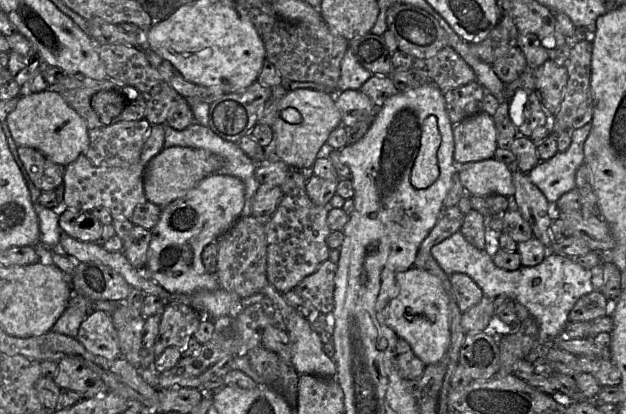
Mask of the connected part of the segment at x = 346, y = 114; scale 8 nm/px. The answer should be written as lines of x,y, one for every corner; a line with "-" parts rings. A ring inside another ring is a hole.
360,90
338,92
335,103
345,127
361,121
372,122
378,111
371,99

